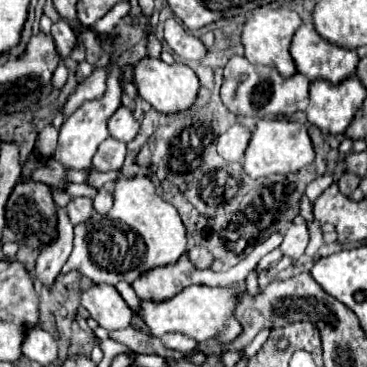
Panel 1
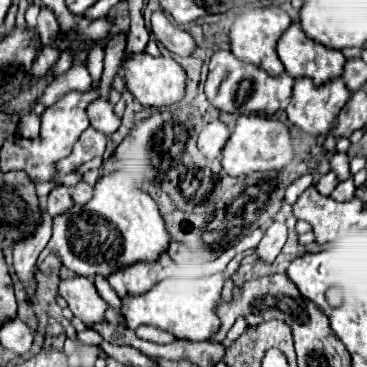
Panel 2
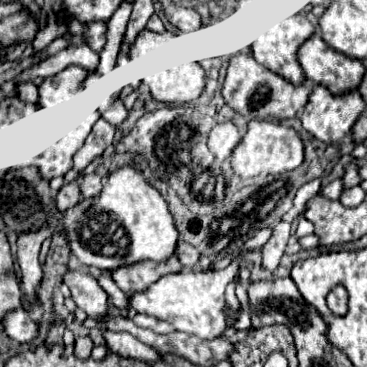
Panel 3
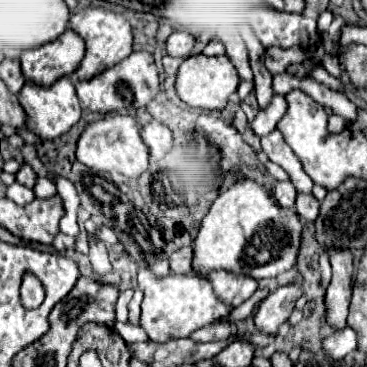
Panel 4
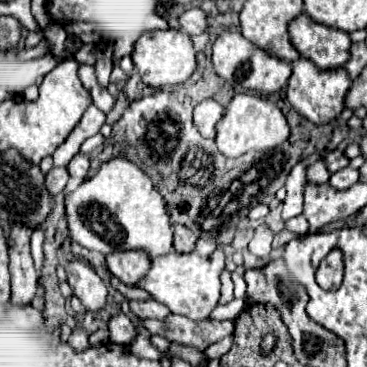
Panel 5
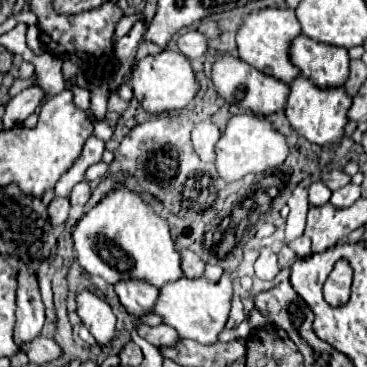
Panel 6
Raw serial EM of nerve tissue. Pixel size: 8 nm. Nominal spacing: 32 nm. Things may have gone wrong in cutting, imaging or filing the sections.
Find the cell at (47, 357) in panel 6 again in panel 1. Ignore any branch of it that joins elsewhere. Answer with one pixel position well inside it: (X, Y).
(38, 345)

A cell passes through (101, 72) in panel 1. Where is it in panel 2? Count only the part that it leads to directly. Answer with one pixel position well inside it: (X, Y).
(78, 78)

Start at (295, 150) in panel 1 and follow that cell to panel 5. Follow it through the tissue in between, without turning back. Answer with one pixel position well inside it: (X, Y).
(252, 123)

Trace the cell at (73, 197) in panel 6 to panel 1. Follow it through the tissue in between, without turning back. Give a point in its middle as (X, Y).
(104, 201)

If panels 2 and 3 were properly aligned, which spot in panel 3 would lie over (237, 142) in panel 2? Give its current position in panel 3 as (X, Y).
(250, 146)

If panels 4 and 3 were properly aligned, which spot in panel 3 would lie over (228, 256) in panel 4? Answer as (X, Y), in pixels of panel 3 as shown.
(144, 252)

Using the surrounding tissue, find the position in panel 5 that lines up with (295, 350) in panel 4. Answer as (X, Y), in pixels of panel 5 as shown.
(62, 322)

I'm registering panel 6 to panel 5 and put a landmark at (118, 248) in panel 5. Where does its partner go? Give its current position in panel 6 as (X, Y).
(124, 274)

